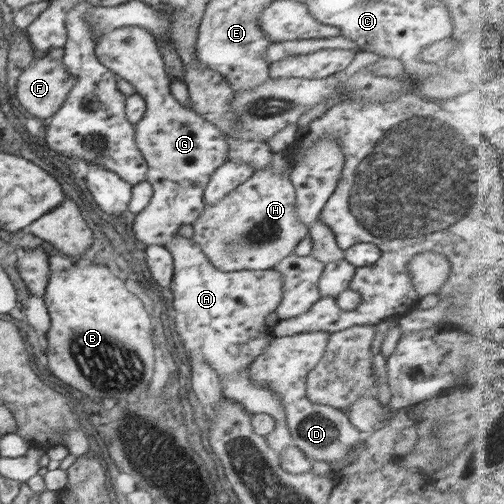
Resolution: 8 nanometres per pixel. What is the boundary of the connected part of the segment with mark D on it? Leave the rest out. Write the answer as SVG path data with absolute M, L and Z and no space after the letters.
M312 331L292 336L275 337L249 366L250 379L254 383L266 383L270 389L278 392L285 407L287 426L293 440L292 445L302 450L310 460L340 460L350 454L350 450L360 440L358 431L349 422L346 412L334 407L308 401L306 381L308 373L326 357L326 344L330 333Z

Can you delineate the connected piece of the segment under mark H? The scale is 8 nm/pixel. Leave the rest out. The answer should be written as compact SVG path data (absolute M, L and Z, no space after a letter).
M286 151L272 153L272 161L236 189L212 205L206 204L192 224L192 240L208 260L222 272L268 270L294 253L301 240L309 236L308 225L296 215L296 191L290 181L292 162Z

